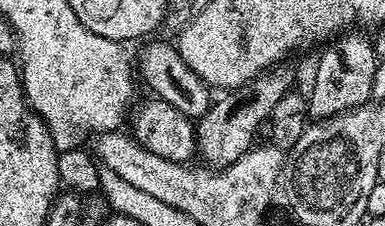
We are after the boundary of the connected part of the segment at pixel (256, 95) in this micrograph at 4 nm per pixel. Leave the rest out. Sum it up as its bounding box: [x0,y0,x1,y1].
[195,60,296,168]

